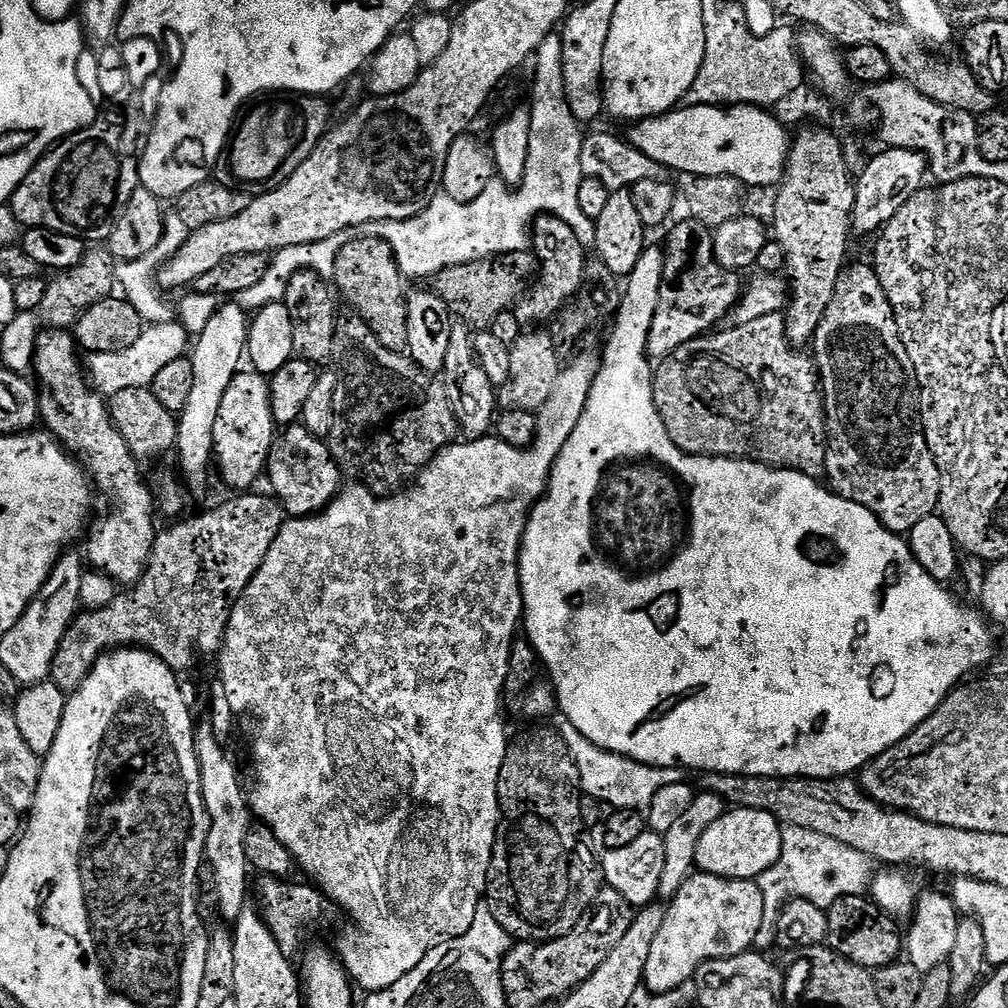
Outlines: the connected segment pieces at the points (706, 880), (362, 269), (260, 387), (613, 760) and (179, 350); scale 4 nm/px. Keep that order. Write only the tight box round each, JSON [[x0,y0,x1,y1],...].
[[643,871,764,992],[334,234,408,353],[212,370,278,490],[558,722,686,813],[86,323,189,398]]

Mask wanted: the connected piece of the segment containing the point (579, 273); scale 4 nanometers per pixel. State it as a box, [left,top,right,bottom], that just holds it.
[514,214,590,326]

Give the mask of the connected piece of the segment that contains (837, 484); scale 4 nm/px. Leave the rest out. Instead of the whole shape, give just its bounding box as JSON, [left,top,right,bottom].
[815,263,940,533]

